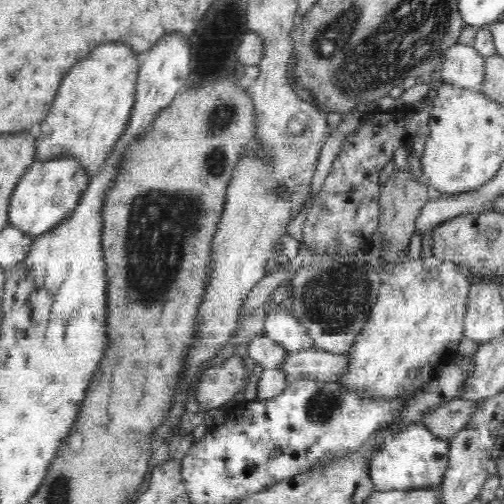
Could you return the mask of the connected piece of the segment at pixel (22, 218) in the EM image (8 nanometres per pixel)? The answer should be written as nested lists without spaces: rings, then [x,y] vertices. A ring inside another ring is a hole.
[[[59,156],[52,161],[38,161],[28,167],[19,178],[18,184],[11,194],[7,208],[7,220],[14,228],[27,236],[38,236],[51,230],[56,223],[62,222],[76,208],[80,195],[90,182],[92,176],[83,172],[74,157]]]

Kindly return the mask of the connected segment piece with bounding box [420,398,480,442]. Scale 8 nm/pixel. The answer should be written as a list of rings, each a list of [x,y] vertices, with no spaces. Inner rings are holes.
[[[454,399],[425,415],[425,420],[420,424],[429,428],[438,438],[450,442],[460,430],[465,429],[478,406],[480,403]]]

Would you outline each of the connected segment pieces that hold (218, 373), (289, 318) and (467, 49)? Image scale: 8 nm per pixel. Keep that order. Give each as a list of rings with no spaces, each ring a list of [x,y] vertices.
[[[232,355],[202,375],[194,394],[202,412],[227,408],[233,397],[246,386],[249,376],[240,357]]]
[[[286,308],[266,314],[264,335],[282,345],[288,353],[314,349],[307,328]]]
[[[456,43],[448,47],[440,64],[444,82],[478,90],[484,80],[485,59],[474,47]]]

